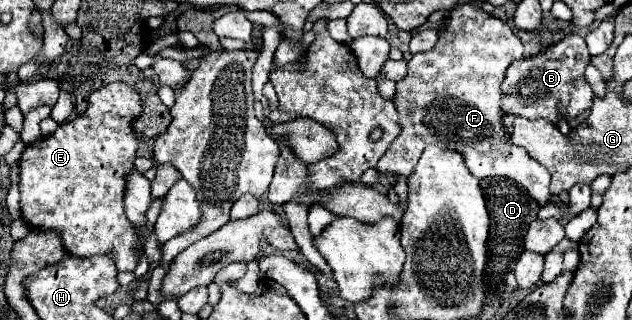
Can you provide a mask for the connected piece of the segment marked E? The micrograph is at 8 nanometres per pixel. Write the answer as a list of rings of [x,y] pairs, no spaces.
[[[109,83],[91,93],[89,107],[83,115],[73,121],[61,123],[55,133],[37,139],[27,145],[19,159],[19,205],[21,217],[37,231],[57,231],[61,235],[63,247],[73,257],[93,257],[99,253],[113,253],[117,271],[133,271],[139,261],[139,241],[125,217],[123,197],[125,197],[125,177],[135,169],[135,153],[139,147],[133,121],[143,113],[143,99],[127,83]]]

